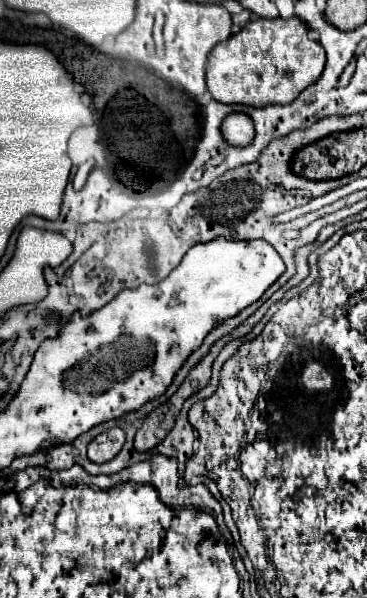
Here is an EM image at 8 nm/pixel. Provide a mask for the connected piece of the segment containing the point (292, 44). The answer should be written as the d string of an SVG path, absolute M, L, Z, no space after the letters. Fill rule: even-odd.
M252 19L240 33L218 43L206 63L206 85L214 101L226 105L288 105L324 71L326 53L308 37L308 27L298 19Z

